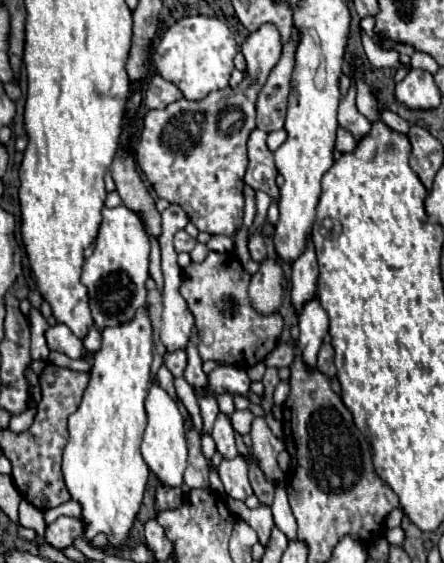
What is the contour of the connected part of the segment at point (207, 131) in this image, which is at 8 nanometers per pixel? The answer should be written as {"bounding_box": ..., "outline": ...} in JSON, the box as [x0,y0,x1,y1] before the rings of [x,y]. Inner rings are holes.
{"bounding_box":[134,23,282,237],"outline":[[[264,23],[248,35],[240,49],[248,63],[248,75],[236,89],[226,87],[202,101],[182,99],[170,103],[166,109],[148,111],[134,147],[138,167],[156,197],[180,205],[198,231],[210,235],[234,237],[242,225],[242,187],[248,167],[246,141],[256,127],[256,95],[282,53],[280,31],[272,23]]]}

